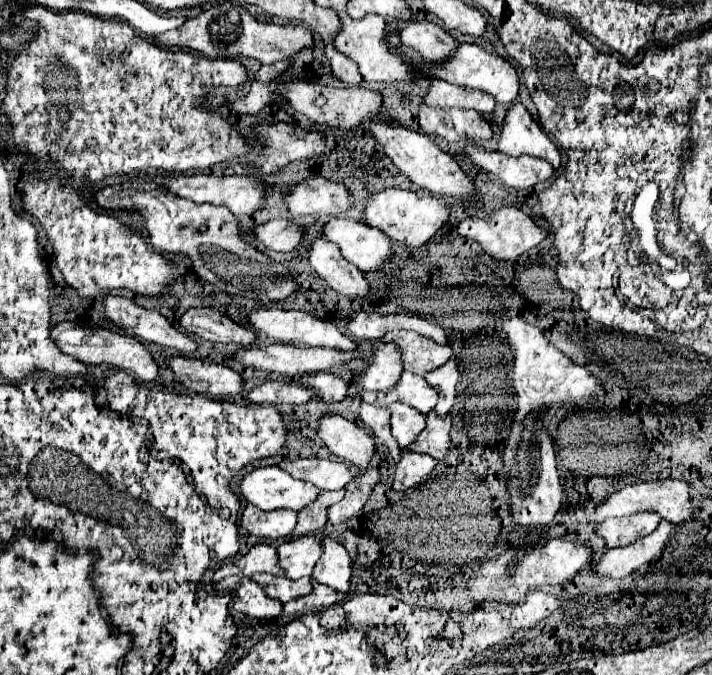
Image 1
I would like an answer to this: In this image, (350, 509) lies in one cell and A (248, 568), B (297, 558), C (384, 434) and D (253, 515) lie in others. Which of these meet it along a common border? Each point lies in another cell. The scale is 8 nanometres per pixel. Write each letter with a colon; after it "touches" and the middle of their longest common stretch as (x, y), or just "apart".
A: apart
B: apart
C: apart
D: apart

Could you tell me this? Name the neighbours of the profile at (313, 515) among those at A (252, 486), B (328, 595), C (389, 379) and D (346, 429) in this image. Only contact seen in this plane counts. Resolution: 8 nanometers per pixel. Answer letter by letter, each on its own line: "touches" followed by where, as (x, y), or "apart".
A: touches (309, 502)
B: apart
C: apart
D: apart

